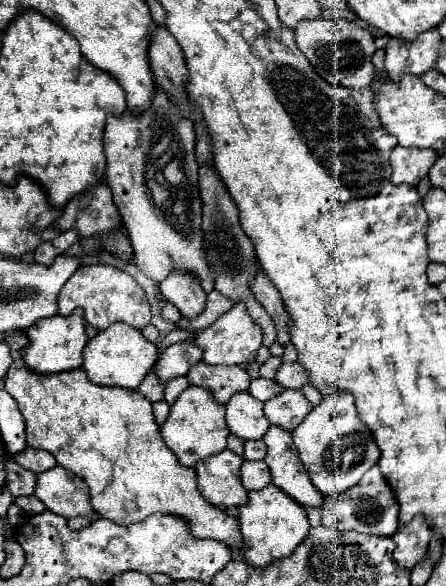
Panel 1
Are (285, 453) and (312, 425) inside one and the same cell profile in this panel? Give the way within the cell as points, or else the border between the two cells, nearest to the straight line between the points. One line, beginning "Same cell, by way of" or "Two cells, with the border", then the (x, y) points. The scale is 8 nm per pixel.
Two cells, with the border (291, 432), (299, 452), (299, 459), (305, 465), (305, 469), (307, 469), (307, 473), (309, 473), (311, 478), (311, 483), (315, 485), (324, 497)

